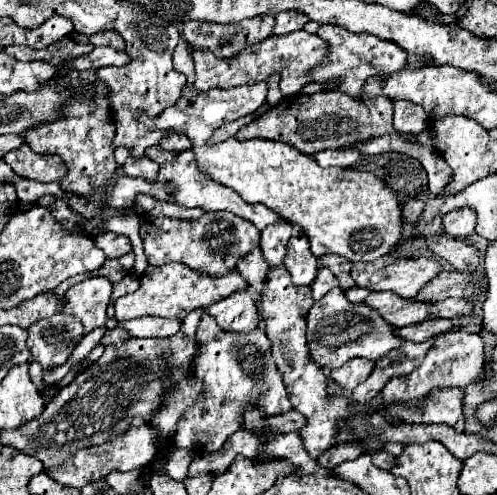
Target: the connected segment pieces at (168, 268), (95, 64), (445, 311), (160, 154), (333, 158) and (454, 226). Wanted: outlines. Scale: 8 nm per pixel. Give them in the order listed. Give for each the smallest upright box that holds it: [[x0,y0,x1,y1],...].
[[115,262,247,322],[59,46,131,70],[429,298,473,318],[147,146,175,164],[315,148,359,168],[443,206,477,238]]

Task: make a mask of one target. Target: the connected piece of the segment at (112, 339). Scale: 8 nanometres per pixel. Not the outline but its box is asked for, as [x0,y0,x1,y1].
[101,326,131,346]

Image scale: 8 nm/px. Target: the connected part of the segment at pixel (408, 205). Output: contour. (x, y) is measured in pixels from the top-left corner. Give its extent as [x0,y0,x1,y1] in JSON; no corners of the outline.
[403,200,425,224]

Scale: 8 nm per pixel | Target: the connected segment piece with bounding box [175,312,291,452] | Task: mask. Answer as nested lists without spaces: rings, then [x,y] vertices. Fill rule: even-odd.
[[[203,312],[197,328],[197,360],[195,374],[205,384],[205,396],[179,420],[175,446],[191,452],[217,452],[225,440],[241,428],[241,416],[255,404],[269,416],[285,414],[291,410],[281,372],[277,372],[271,356],[271,342],[261,328],[249,334],[225,332],[217,326],[215,318]]]

